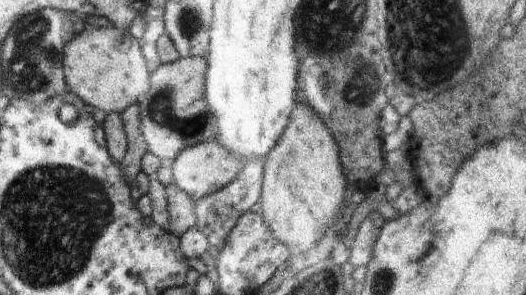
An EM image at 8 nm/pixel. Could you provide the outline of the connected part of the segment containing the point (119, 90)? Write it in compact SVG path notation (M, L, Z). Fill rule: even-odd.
M91 27L76 34L62 50L62 70L68 90L81 98L86 105L118 113L140 102L150 88L146 68L138 40L128 30L116 27ZM124 44L128 50L124 50Z

